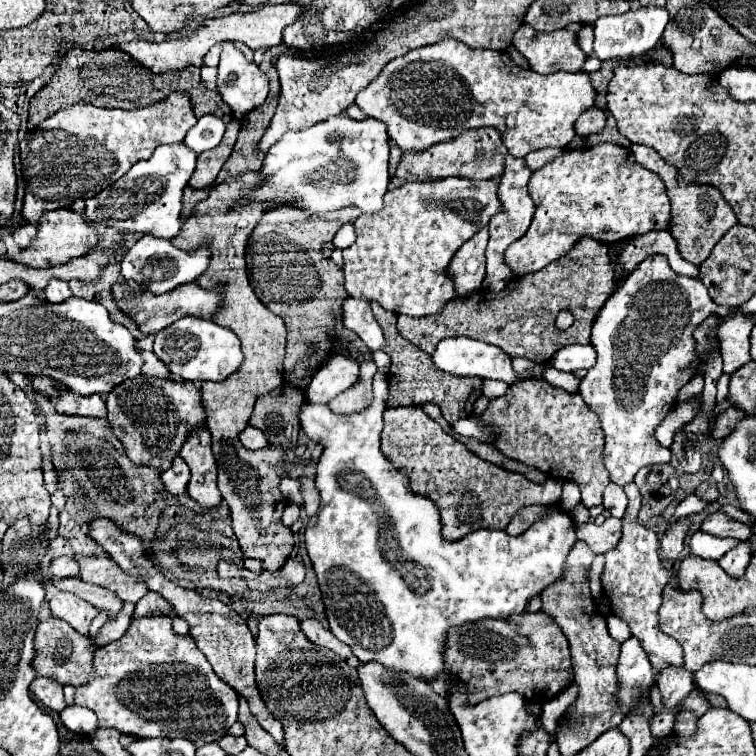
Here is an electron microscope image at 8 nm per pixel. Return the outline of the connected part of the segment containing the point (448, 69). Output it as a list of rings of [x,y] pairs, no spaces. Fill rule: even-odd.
[[[441,40],[431,46],[415,48],[401,58],[389,62],[377,80],[357,92],[355,104],[371,118],[387,124],[389,136],[397,146],[407,150],[425,150],[437,142],[457,138],[461,132],[471,128],[493,126],[501,132],[503,142],[515,158],[525,158],[529,152],[541,148],[567,148],[575,138],[575,120],[593,106],[595,90],[585,72],[553,72],[541,76],[533,70],[525,70],[513,64],[507,52],[497,50],[475,50],[459,40]]]

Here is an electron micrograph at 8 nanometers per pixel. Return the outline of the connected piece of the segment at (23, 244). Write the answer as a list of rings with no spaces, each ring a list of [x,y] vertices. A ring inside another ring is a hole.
[[[23,222],[23,224],[13,232],[13,238],[15,238],[15,242],[17,242],[19,248],[27,248],[29,242],[35,238],[35,234],[37,234],[37,228],[35,228],[31,222]]]

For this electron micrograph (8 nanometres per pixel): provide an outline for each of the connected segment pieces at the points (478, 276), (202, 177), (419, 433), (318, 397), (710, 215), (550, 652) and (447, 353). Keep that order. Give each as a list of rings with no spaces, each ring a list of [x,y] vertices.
[[[487,226],[481,228],[459,252],[453,256],[449,272],[459,296],[473,294],[481,288],[485,278],[485,246],[489,240]]]
[[[233,118],[229,124],[227,124],[227,132],[221,140],[219,146],[215,146],[213,150],[207,150],[207,152],[201,152],[199,154],[199,160],[197,160],[197,168],[189,180],[189,186],[195,188],[195,190],[201,190],[201,188],[207,188],[215,182],[221,166],[225,164],[225,160],[231,156],[233,152],[233,146],[235,146],[235,140],[237,140],[237,134],[239,134],[239,128],[241,124]]]
[[[421,406],[387,408],[383,418],[385,428],[381,432],[381,452],[409,474],[415,492],[429,496],[439,506],[443,536],[447,540],[459,540],[477,528],[505,530],[519,508],[549,504],[549,482],[557,480],[535,484],[517,472],[481,460],[453,436],[445,434]]]
[[[333,356],[313,376],[311,384],[305,390],[305,398],[315,404],[327,404],[337,394],[355,384],[357,376],[359,376],[359,364],[353,358]]]
[[[631,144],[631,152],[643,168],[659,174],[659,178],[665,182],[667,194],[671,200],[671,234],[675,236],[679,244],[681,258],[689,260],[695,266],[701,266],[705,258],[709,256],[709,252],[713,250],[713,246],[723,238],[723,234],[737,224],[737,218],[731,206],[725,202],[725,198],[721,198],[721,192],[713,188],[711,184],[693,184],[693,182],[681,180],[681,174],[677,172],[677,168],[667,164],[653,148]]]
[[[543,610],[539,612],[521,612],[513,614],[501,620],[477,620],[469,624],[461,624],[457,628],[449,628],[447,640],[445,640],[445,662],[447,670],[437,676],[437,680],[429,680],[431,688],[449,698],[451,694],[451,682],[459,682],[469,688],[467,704],[477,704],[485,698],[507,694],[507,692],[519,692],[525,696],[527,702],[543,706],[545,702],[553,700],[559,692],[563,692],[573,682],[573,668],[571,668],[571,654],[569,654],[569,642],[561,628],[553,622],[551,616],[545,616]]]
[[[445,338],[439,342],[435,354],[433,354],[433,362],[439,370],[447,372],[447,374],[455,374],[455,376],[479,376],[479,378],[493,378],[493,380],[503,380],[507,384],[513,384],[521,378],[529,378],[531,372],[527,370],[523,376],[517,374],[511,368],[511,358],[497,346],[487,344],[487,342],[479,342],[479,340],[471,340],[471,338]]]

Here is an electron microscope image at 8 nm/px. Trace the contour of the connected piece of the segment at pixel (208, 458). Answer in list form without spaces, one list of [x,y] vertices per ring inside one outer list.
[[[207,430],[193,432],[181,450],[181,458],[191,468],[187,494],[205,510],[221,506],[223,498],[217,490],[217,462],[211,452],[211,434]]]

